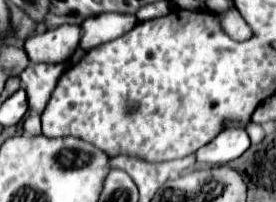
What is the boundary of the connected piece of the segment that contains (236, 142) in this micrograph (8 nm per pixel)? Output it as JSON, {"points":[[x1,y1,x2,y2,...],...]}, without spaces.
{"points":[[241,127,225,129,219,133,213,141,203,145,203,149,197,151,197,161,207,165,225,165,237,157,241,157,249,149,249,135]]}

